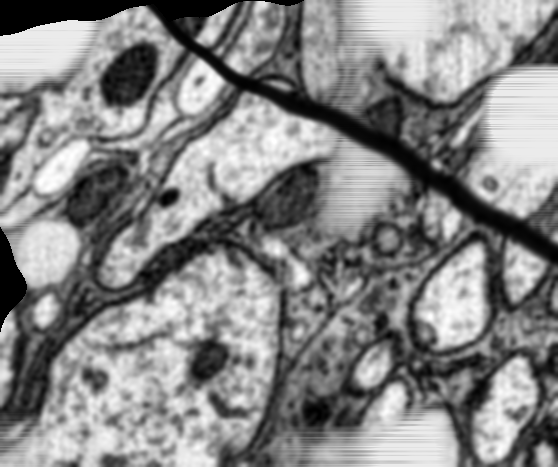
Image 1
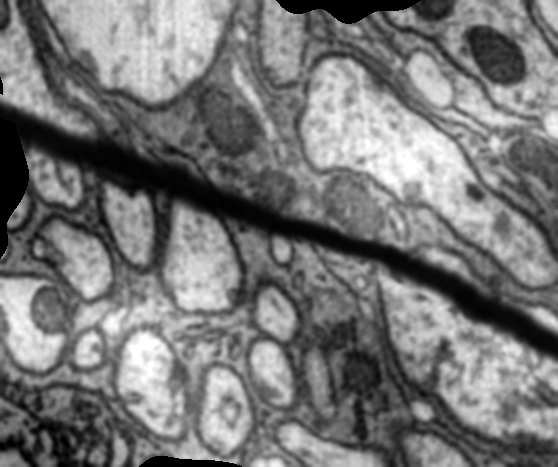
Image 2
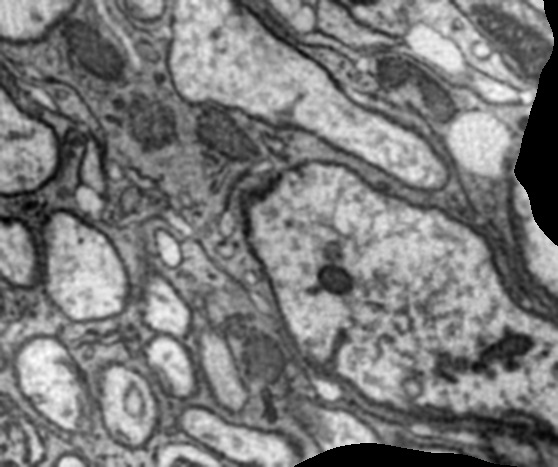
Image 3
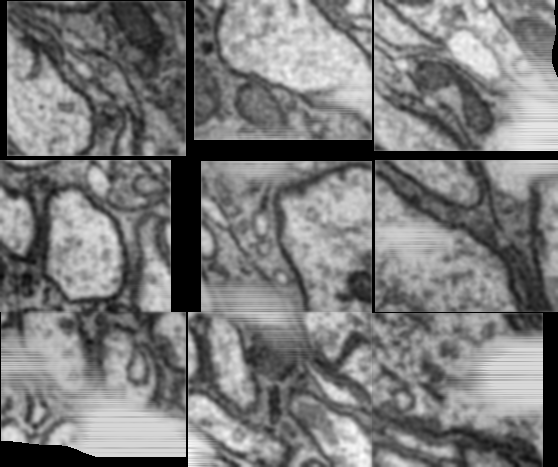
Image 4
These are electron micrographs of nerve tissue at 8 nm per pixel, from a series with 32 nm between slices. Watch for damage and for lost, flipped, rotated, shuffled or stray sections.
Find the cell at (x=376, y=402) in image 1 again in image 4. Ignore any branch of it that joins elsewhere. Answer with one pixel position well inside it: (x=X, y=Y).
(x=176, y=340)

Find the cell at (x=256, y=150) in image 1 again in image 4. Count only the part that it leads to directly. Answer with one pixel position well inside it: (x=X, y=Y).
(x=269, y=27)

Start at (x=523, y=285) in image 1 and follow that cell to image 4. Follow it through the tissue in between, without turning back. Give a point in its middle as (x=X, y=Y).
(x=10, y=215)

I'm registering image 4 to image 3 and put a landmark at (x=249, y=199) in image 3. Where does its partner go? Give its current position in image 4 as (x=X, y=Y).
(x=289, y=199)

